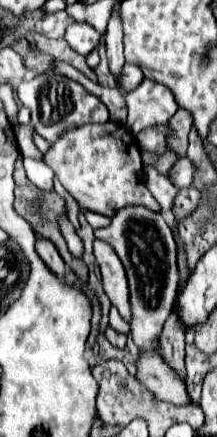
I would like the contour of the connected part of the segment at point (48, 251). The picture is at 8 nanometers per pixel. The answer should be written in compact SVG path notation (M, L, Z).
M43 239L43 241L37 241L37 243L35 243L35 249L37 249L39 257L45 261L45 265L47 265L61 281L65 281L65 263L63 263L59 251L55 249L55 245L53 245L49 239Z

